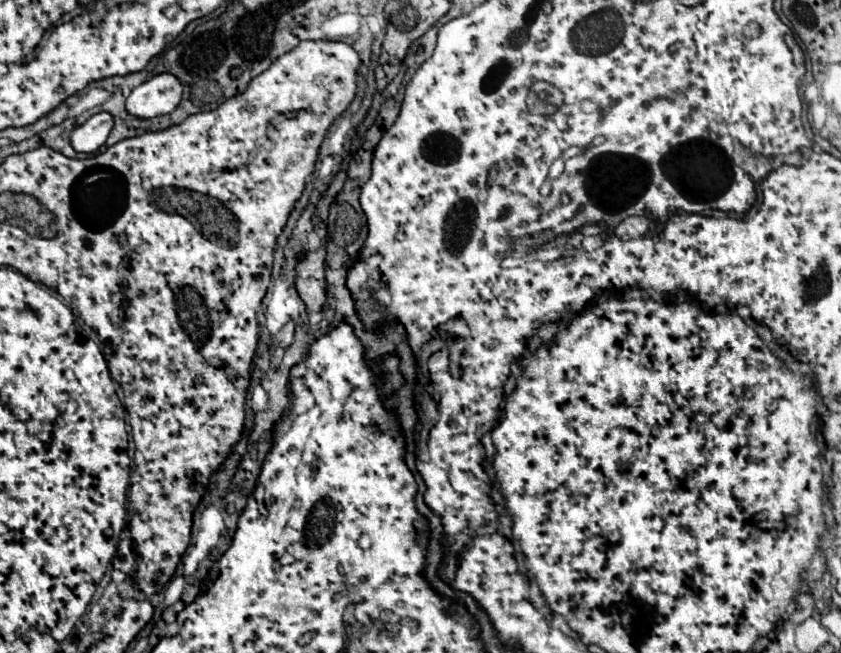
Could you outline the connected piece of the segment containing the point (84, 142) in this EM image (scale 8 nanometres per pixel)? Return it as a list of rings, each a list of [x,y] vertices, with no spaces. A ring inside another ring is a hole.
[[[102,111],[102,113],[96,113],[92,115],[86,123],[82,123],[80,127],[76,127],[72,131],[72,147],[78,151],[78,153],[94,153],[98,151],[114,126],[114,119],[110,113]]]

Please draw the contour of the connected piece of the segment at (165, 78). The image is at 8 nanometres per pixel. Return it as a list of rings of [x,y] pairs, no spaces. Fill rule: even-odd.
[[[162,73],[154,75],[150,81],[136,87],[126,101],[126,109],[132,115],[152,119],[158,115],[172,113],[178,107],[180,99],[182,99],[180,81],[170,73]]]

